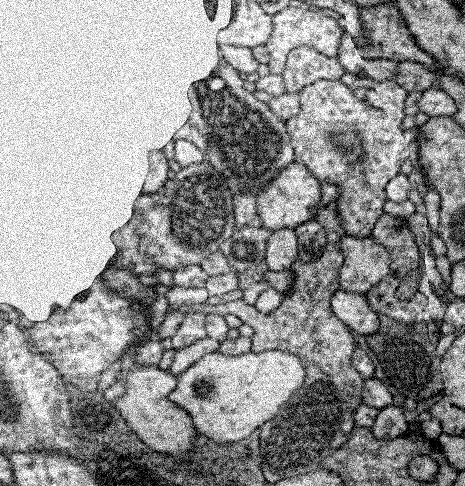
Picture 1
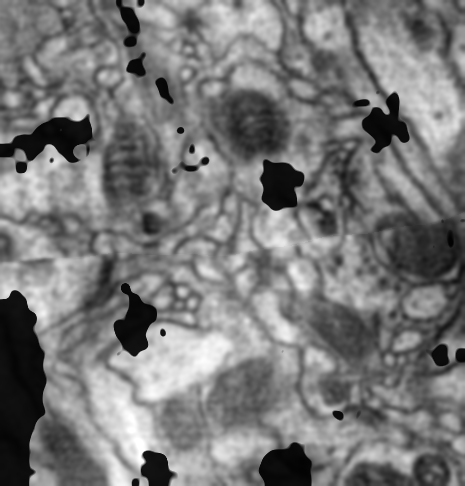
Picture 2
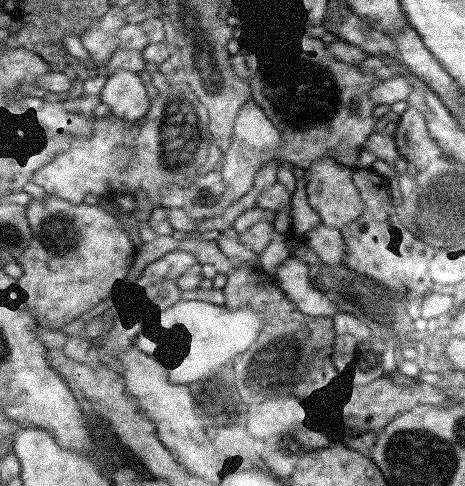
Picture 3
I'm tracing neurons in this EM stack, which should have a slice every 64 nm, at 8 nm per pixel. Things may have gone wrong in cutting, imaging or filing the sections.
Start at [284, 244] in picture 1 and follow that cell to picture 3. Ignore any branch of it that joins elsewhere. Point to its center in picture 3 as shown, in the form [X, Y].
[266, 178]

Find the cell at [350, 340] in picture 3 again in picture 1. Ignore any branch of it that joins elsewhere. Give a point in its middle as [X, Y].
[366, 415]

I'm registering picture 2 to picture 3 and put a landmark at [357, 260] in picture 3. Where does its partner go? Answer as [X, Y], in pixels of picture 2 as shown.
[330, 291]

